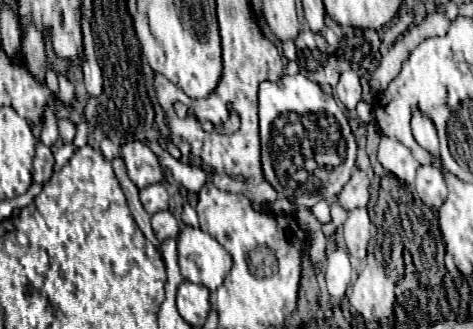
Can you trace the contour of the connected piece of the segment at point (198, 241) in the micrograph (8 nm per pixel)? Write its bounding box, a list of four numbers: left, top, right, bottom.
[177,226,233,292]

